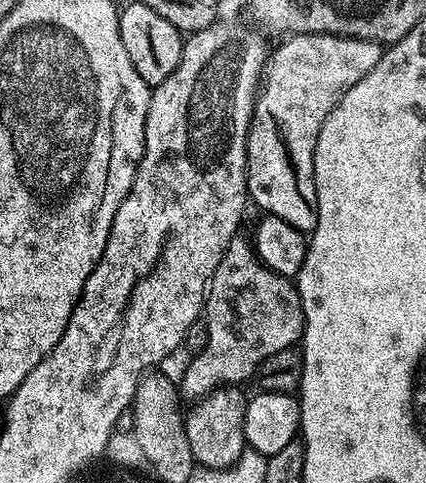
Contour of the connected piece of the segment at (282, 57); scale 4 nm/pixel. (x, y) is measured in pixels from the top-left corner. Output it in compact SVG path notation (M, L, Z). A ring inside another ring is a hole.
M308 32L302 36L290 35L282 40L285 41L274 50L273 57L270 60L268 57L264 61L259 91L253 101L253 121L249 123L247 146L245 147L245 187L248 199L252 203L254 200L262 208L260 210L262 213L283 218L283 222L295 226L300 232L309 234L317 226L317 195L315 194L315 178L313 177L313 159L315 158L315 142L319 138L319 130L323 126L327 114L331 114L331 110L335 110L335 106L341 101L343 94L347 94L347 90L351 90L351 86L355 86L355 82L359 82L359 78L366 76L375 66L375 62L379 62L383 48L382 45L370 40L356 40L350 36L331 36L324 32Z

